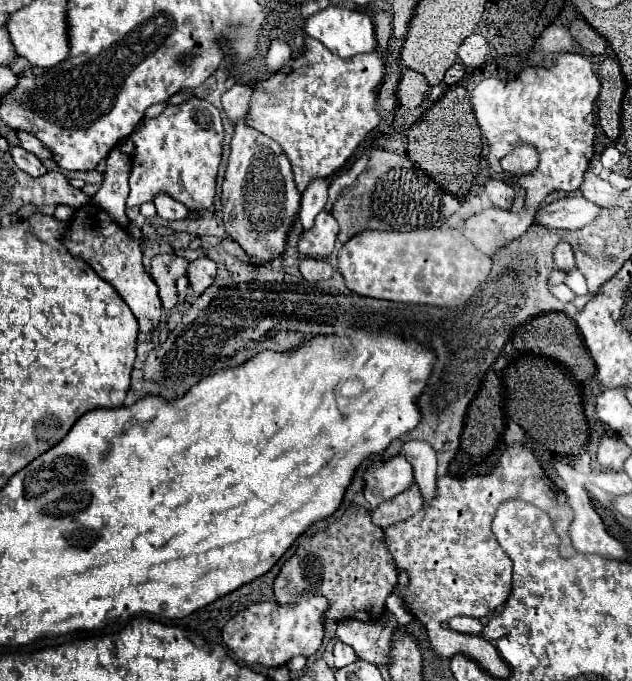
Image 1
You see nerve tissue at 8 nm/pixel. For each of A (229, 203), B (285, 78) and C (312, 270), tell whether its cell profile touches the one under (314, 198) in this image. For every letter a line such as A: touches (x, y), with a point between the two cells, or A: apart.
A: touches (299, 203)
B: touches (313, 179)
C: apart

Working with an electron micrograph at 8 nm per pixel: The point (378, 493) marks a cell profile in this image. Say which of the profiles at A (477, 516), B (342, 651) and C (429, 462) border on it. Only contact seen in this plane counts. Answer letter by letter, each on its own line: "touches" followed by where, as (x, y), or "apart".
A: apart
B: apart
C: touches (410, 465)

